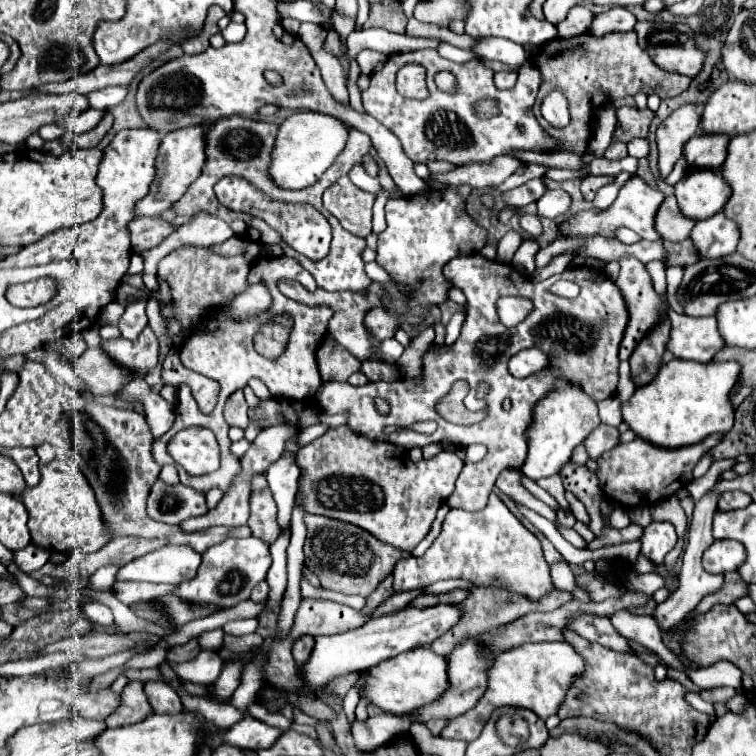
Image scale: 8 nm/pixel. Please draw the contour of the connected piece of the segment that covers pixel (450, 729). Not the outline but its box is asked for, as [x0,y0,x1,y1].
[442,642,584,742]

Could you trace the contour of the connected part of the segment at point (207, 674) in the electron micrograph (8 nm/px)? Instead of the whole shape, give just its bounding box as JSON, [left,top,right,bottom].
[170,650,224,684]

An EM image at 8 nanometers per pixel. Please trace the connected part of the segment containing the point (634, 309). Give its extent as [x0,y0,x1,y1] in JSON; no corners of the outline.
[615,256,666,360]

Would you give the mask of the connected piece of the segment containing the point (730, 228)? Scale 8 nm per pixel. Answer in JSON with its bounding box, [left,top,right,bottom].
[690,210,740,258]

